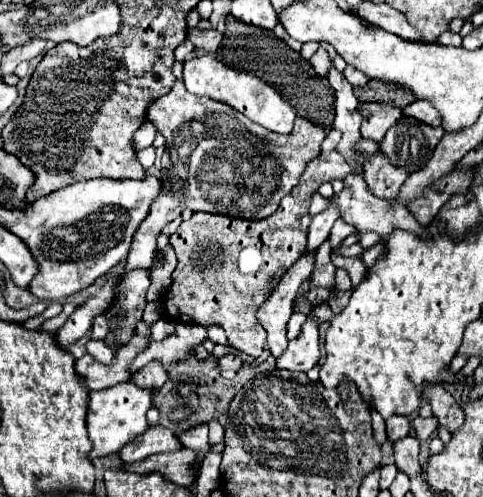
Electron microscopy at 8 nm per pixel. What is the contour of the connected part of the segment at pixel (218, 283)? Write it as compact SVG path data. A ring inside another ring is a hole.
M362 139L362 143L358 143L360 159L356 165L342 159L338 151L318 155L308 163L300 183L282 199L278 211L268 219L246 221L198 211L188 221L182 221L178 231L170 235L170 247L178 257L178 265L172 273L172 285L162 299L164 317L176 323L198 323L204 327L220 325L226 331L232 347L248 353L250 357L260 357L266 343L266 331L262 325L258 325L256 309L266 301L270 283L276 277L282 277L306 249L306 231L312 219L308 215L310 198L322 183L344 179L350 175L350 171L364 171L366 159L378 151L378 143L372 139ZM248 245L256 245L264 255L262 267L252 275L238 271L238 253Z

